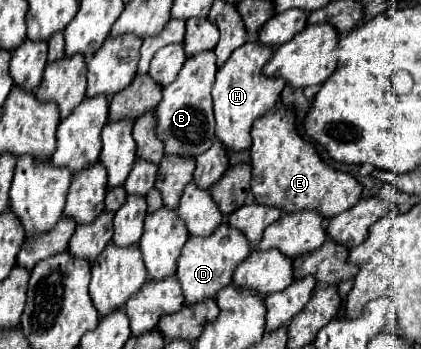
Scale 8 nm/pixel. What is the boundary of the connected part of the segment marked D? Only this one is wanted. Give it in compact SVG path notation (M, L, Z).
M222 223L210 237L190 237L188 243L182 249L182 255L178 259L178 271L176 277L184 291L184 303L186 305L198 305L206 299L216 299L216 293L224 289L232 281L232 275L236 267L250 257L250 243L248 239L238 231L230 229L226 223Z

